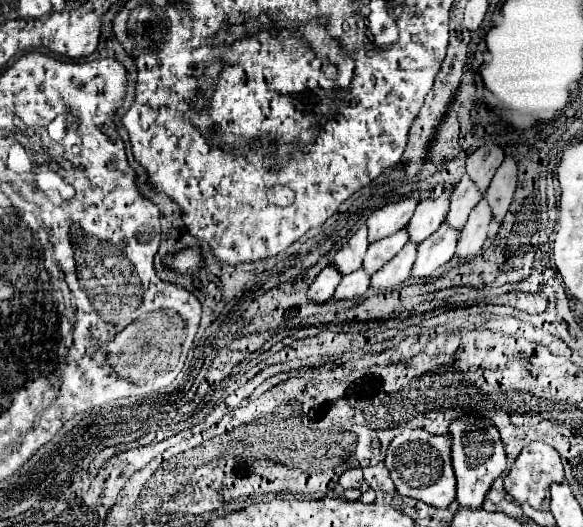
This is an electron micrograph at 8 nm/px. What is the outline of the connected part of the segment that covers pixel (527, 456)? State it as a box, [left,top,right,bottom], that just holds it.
[504,441,564,511]

